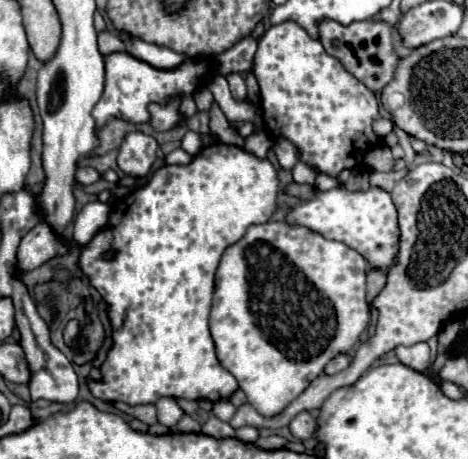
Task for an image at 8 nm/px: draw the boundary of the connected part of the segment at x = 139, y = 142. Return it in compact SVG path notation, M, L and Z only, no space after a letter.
M130 132L126 134L120 154L118 154L118 166L128 176L146 176L156 160L158 142L144 134L144 132Z

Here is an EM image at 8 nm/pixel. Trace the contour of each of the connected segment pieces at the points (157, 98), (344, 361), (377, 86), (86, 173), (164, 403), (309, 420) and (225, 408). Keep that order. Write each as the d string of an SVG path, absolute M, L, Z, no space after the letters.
M114 52L110 56L106 56L106 64L108 64L108 80L104 86L104 94L98 102L98 114L94 114L96 120L96 128L100 130L108 118L122 118L126 122L148 122L150 114L148 114L148 104L150 102L160 102L164 104L168 98L172 96L182 96L182 104L180 104L180 112L190 118L196 114L196 104L192 100L194 90L200 84L206 84L208 80L208 64L206 60L188 60L182 66L178 66L176 70L156 70L146 62L140 62L136 58L132 58L126 52Z
M340 354L340 356L334 356L334 358L326 364L324 372L326 372L326 374L338 374L338 372L342 372L348 364L350 364L348 354Z
M324 20L320 24L320 44L330 56L336 56L352 76L356 76L366 88L370 88L376 94L392 80L394 70L400 62L392 50L392 28L386 22L378 20L354 22L350 26Z
M84 166L84 168L78 168L78 170L76 170L76 180L78 180L80 184L94 184L96 180L100 180L100 174L98 174L94 168Z
M160 398L156 402L156 410L158 410L158 422L164 424L166 428L174 428L178 420L184 416L184 410L176 404L174 398Z
M300 412L292 422L290 422L290 432L298 440L308 440L316 432L316 420L308 412Z
M216 402L214 404L214 414L224 422L228 422L234 416L234 412L236 412L236 406L232 402Z

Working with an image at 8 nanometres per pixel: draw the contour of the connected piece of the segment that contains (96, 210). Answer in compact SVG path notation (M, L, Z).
M92 202L86 204L78 218L74 218L74 240L78 240L78 244L88 244L92 240L92 236L104 228L104 224L108 222L108 214L110 214L110 206L104 202Z

